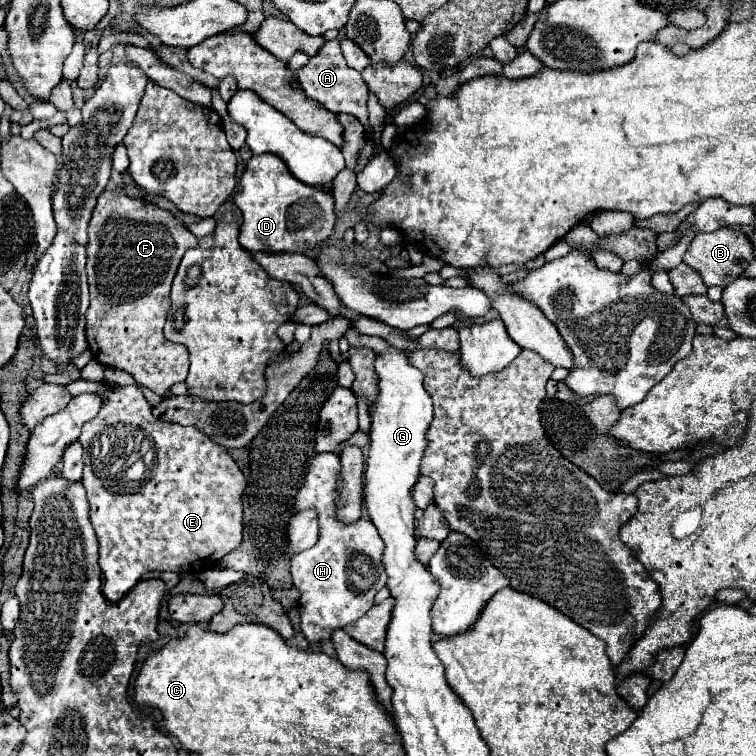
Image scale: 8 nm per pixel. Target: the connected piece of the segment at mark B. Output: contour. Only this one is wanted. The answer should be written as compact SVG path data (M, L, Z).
M721 227L713 233L697 233L693 237L693 241L689 243L689 249L683 255L683 263L691 265L701 275L701 279L707 287L711 287L711 285L725 287L727 283L735 281L743 273L743 267L747 267L753 257L755 257L755 247L745 233L741 233L739 229L733 229L733 227L731 229Z

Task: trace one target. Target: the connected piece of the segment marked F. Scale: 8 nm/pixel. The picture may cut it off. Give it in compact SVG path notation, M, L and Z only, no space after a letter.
M123 187L103 191L97 199L97 207L89 223L87 243L87 279L91 293L91 307L87 309L87 341L99 363L131 373L139 385L149 387L157 395L163 395L171 385L185 381L189 371L187 347L167 341L163 337L163 325L167 309L171 307L171 281L183 253L195 245L197 237L175 215L143 199L123 195Z

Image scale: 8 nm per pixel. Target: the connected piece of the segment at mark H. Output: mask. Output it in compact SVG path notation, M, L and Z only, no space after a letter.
M315 455L307 469L303 487L293 501L295 513L309 507L315 507L319 511L319 541L315 543L315 547L301 551L291 559L293 585L301 591L301 629L313 645L317 645L321 639L329 639L335 629L345 627L347 623L353 623L361 615L365 615L365 611L375 605L373 597L377 595L377 591L387 583L387 573L381 565L383 541L373 523L359 519L353 525L343 525L335 519L335 487L339 469L341 465L337 455Z

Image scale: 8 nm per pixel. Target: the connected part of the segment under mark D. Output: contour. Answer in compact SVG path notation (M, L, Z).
M253 155L239 181L235 205L243 213L239 243L249 253L305 253L329 239L335 213L333 195L303 185L275 155Z

